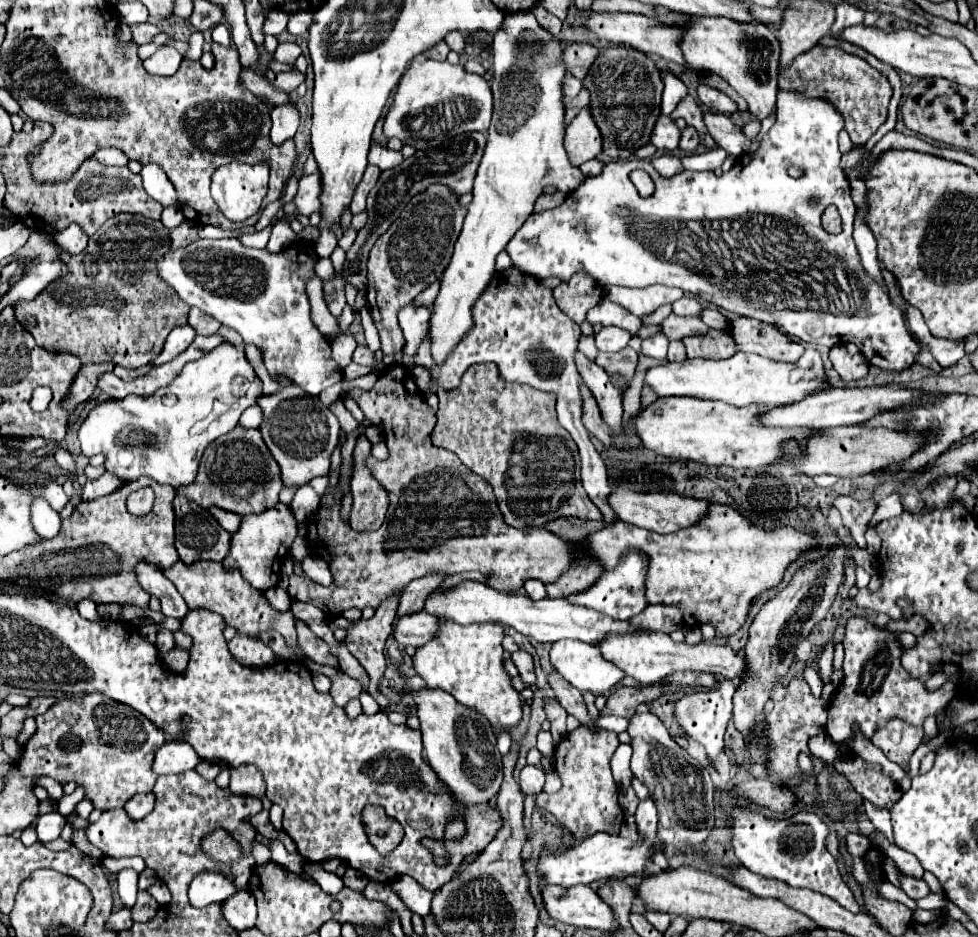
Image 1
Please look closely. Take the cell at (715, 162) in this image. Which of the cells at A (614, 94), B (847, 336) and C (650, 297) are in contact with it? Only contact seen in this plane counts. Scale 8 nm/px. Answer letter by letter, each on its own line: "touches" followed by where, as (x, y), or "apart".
A: apart
B: touches (697, 170)
C: apart

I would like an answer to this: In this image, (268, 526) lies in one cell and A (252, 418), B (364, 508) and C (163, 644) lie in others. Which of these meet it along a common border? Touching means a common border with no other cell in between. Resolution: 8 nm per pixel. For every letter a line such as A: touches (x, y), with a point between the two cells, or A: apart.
A: apart
B: apart
C: apart

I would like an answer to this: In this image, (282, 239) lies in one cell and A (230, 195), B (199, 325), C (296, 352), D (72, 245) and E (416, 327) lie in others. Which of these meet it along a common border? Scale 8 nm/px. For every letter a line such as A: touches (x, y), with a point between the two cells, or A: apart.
A: apart
B: apart
C: touches (280, 249)
D: apart
E: apart

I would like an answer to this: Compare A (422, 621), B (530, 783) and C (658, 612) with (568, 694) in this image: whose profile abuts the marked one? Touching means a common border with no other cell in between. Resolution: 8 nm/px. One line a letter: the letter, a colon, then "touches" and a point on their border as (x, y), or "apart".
A: apart
B: apart
C: apart

